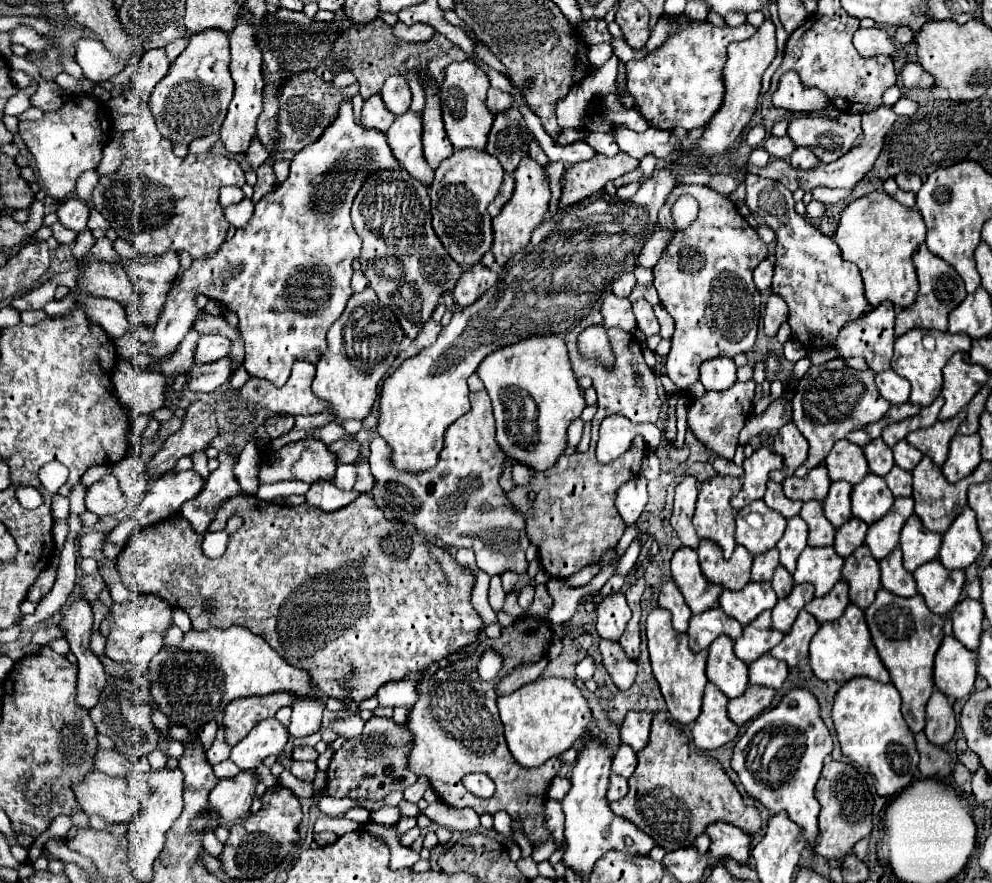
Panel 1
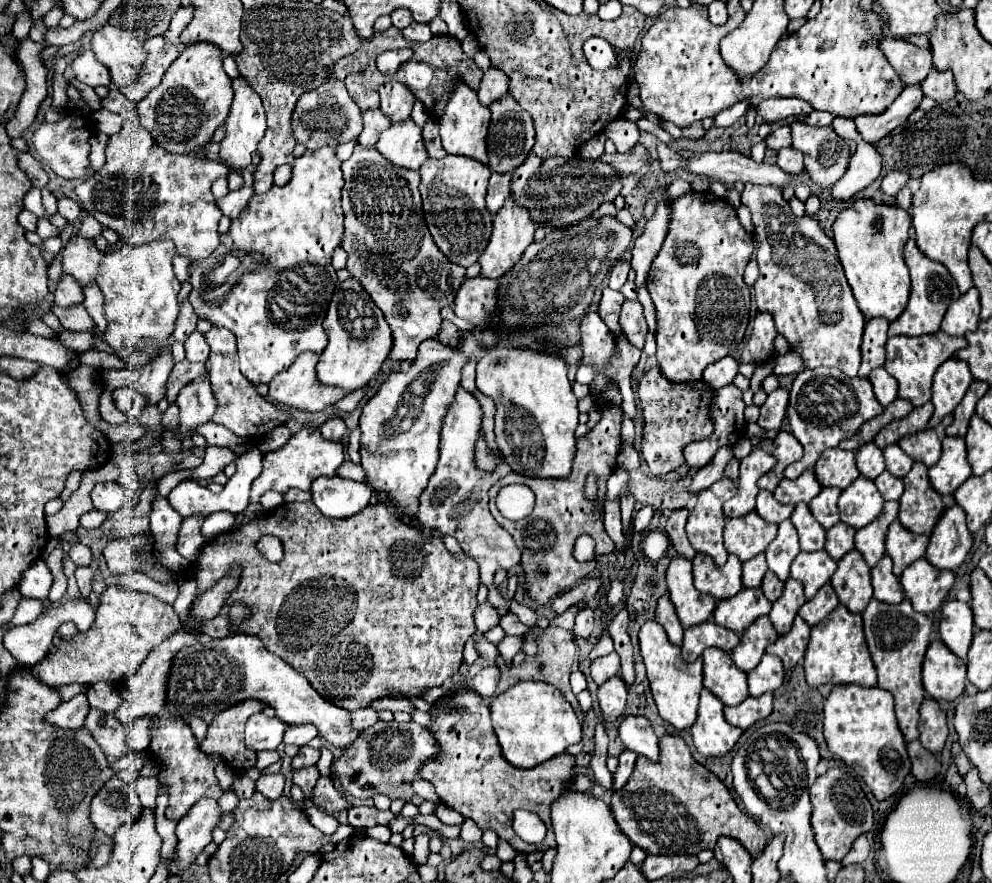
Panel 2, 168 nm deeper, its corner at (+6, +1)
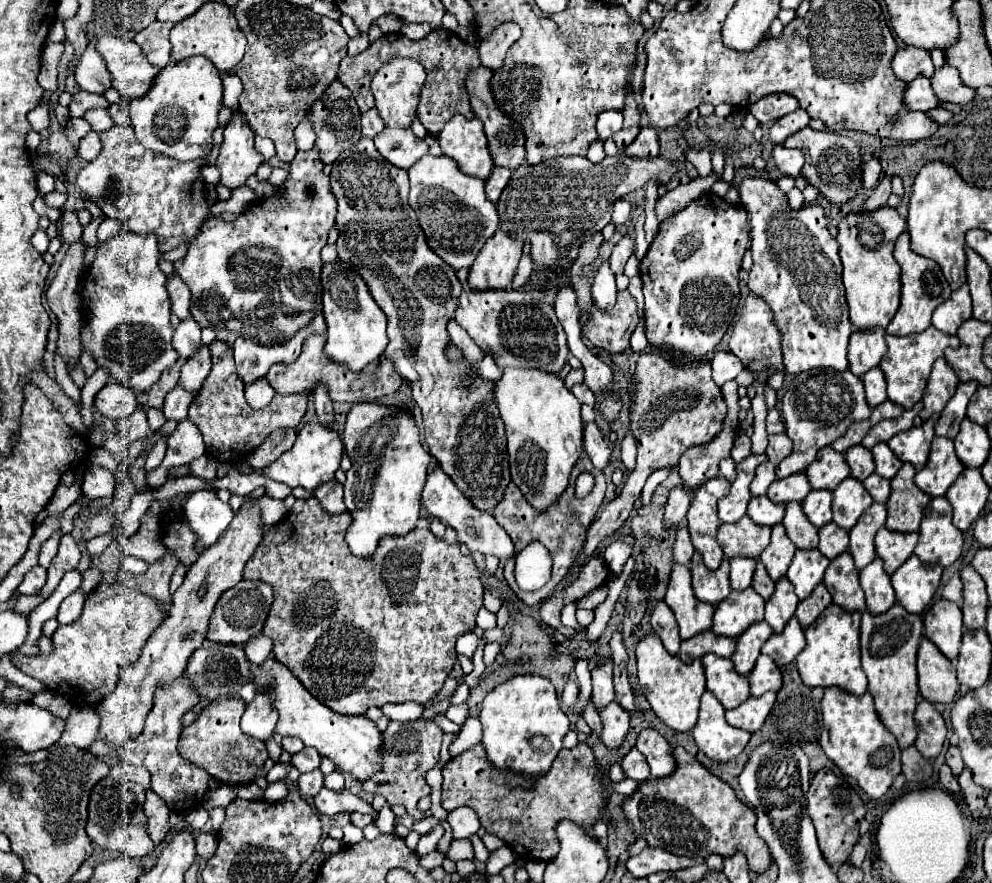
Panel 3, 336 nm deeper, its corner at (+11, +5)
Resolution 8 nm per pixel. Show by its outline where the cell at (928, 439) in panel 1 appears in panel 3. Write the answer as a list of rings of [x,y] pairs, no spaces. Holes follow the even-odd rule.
[[[934,413],[924,425],[898,433],[888,441],[888,447],[894,451],[894,455],[902,463],[912,463],[916,471],[920,471],[926,465],[928,453],[930,453],[930,443],[934,437],[934,425],[936,425],[938,417],[940,415]]]

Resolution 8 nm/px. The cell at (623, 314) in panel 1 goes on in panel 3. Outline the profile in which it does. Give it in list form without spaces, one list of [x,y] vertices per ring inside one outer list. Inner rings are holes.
[[[608,261],[600,265],[594,283],[592,283],[592,299],[600,309],[612,309],[616,303],[616,283],[614,283],[614,273],[610,271]]]

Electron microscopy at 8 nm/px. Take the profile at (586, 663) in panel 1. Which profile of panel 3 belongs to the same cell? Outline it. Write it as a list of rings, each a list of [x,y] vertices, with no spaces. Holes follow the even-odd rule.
[[[568,681],[566,689],[562,693],[562,705],[564,707],[572,707],[576,703],[576,697],[578,697],[578,685],[574,681]]]

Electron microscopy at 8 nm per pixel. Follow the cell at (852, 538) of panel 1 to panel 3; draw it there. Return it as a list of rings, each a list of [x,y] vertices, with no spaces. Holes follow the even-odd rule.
[[[828,523],[824,527],[818,529],[820,535],[820,543],[818,543],[818,551],[828,557],[830,561],[834,557],[838,557],[840,553],[848,551],[848,531],[838,527],[836,523]]]

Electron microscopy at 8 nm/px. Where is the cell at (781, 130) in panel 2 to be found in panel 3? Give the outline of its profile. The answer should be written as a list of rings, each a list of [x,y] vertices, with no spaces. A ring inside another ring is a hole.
[[[798,107],[796,111],[792,111],[790,115],[784,115],[782,119],[778,119],[778,121],[770,127],[770,139],[772,139],[774,143],[784,143],[786,137],[790,137],[790,135],[794,135],[796,131],[808,127],[808,121],[810,121],[808,113]]]

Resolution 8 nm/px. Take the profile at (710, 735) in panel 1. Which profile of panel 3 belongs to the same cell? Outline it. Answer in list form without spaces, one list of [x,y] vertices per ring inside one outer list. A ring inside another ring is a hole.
[[[706,691],[700,703],[700,717],[692,735],[698,747],[714,761],[730,761],[742,753],[750,741],[750,733],[734,729],[724,719],[722,703]]]

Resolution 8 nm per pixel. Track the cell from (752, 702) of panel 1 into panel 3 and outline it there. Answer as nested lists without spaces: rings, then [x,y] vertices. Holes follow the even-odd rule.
[[[772,691],[764,693],[762,697],[750,697],[740,707],[726,711],[726,721],[732,727],[754,733],[754,731],[758,731],[762,727],[762,723],[768,717],[774,701],[776,701],[776,693],[772,693]]]

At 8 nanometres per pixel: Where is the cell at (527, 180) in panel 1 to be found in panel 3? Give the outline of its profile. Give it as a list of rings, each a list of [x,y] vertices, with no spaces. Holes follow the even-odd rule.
[[[496,231],[478,253],[470,275],[470,289],[508,289],[512,285],[518,261],[522,257],[522,243]]]

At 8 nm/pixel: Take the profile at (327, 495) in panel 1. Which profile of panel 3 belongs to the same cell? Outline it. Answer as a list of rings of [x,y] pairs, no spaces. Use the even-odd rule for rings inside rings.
[[[328,481],[328,483],[320,485],[314,491],[314,497],[318,497],[318,501],[322,503],[322,507],[330,515],[336,515],[336,513],[344,513],[346,511],[346,505],[342,501],[342,485],[336,483],[336,481]]]

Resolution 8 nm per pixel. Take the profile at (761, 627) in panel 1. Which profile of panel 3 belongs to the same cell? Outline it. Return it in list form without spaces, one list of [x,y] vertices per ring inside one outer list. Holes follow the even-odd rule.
[[[758,621],[754,623],[754,627],[746,629],[746,633],[742,633],[736,639],[736,653],[732,655],[732,661],[738,675],[750,675],[760,655],[760,647],[766,643],[770,635],[772,635],[770,625],[766,621]]]

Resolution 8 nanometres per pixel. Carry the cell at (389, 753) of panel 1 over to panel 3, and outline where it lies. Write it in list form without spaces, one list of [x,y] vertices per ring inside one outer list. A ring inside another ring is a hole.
[[[418,719],[418,721],[408,721],[408,723],[398,723],[392,721],[388,729],[382,733],[384,735],[384,747],[382,747],[382,757],[384,757],[384,771],[376,773],[372,779],[362,783],[362,789],[368,793],[378,793],[384,795],[388,805],[404,805],[406,813],[412,819],[424,819],[424,811],[420,813],[418,801],[426,795],[430,795],[430,785],[426,783],[426,773],[438,763],[440,757],[440,745],[444,731],[438,727],[434,719]]]

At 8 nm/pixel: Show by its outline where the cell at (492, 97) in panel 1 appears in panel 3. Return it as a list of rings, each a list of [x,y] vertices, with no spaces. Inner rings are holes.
[[[512,21],[500,25],[494,29],[494,33],[490,37],[486,37],[480,47],[478,47],[478,53],[480,53],[480,61],[482,65],[490,67],[492,71],[496,71],[504,57],[506,57],[506,51],[510,49],[510,45],[520,39],[520,27]]]

